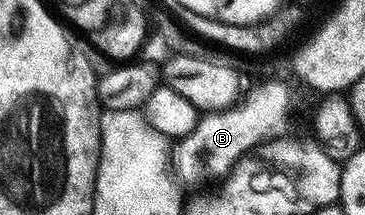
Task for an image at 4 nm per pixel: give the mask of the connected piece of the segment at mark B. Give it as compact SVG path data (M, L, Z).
M274 78L256 83L256 88L234 106L200 115L195 129L170 149L174 175L180 181L190 176L199 180L207 180L210 176L226 177L246 152L286 137L291 124L291 92L280 80Z

